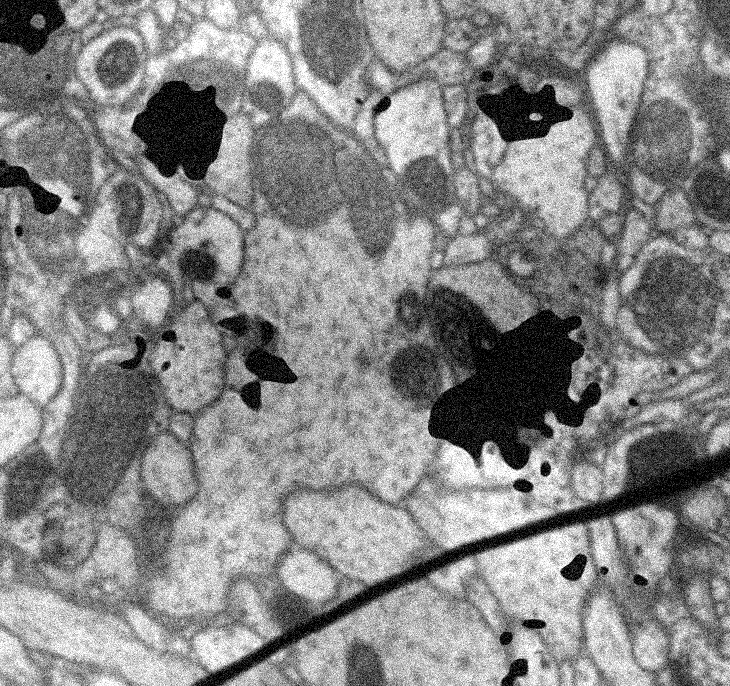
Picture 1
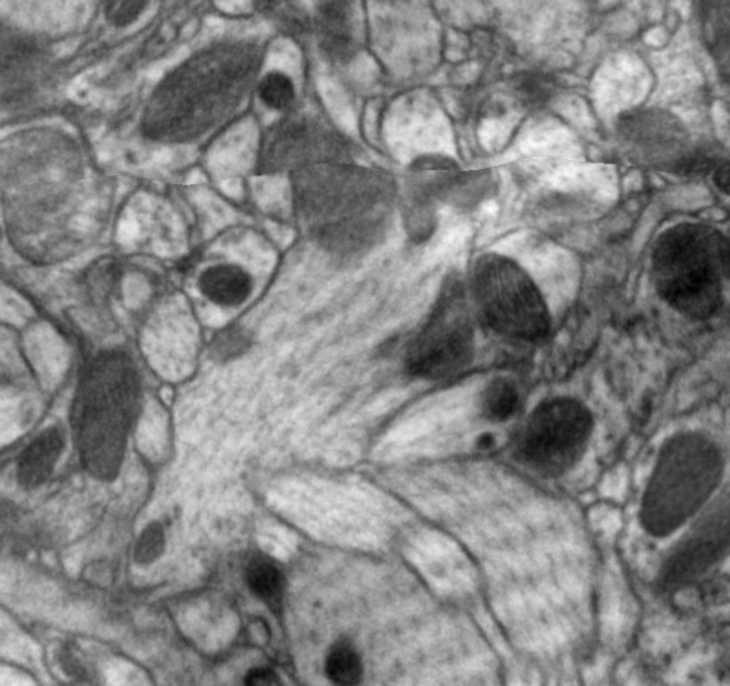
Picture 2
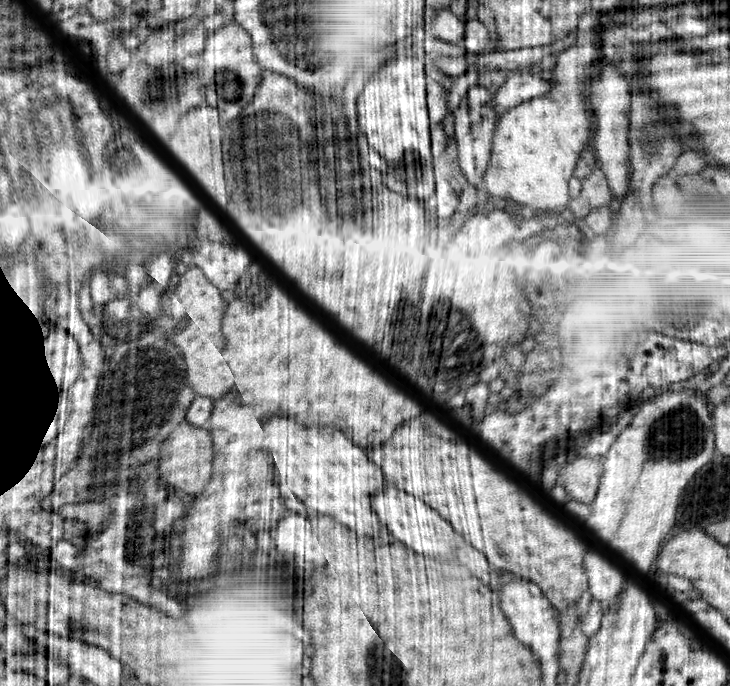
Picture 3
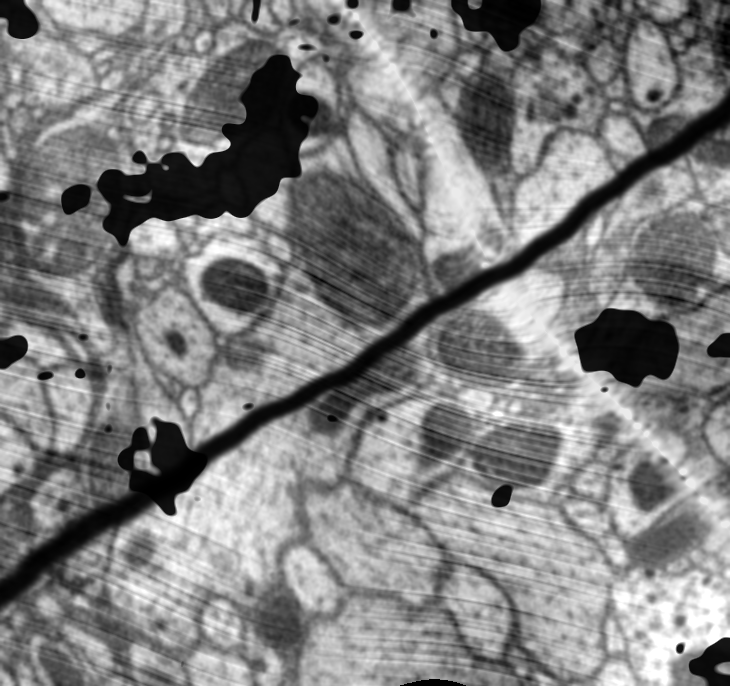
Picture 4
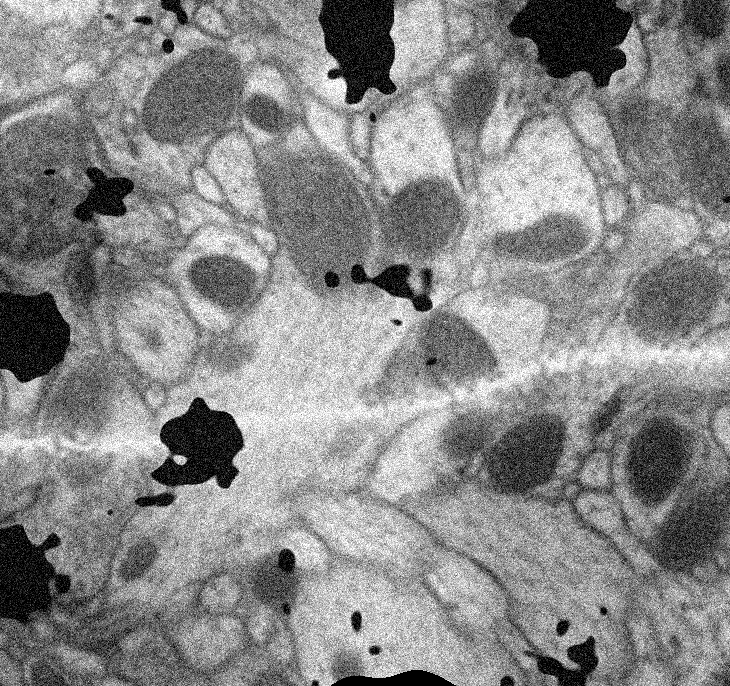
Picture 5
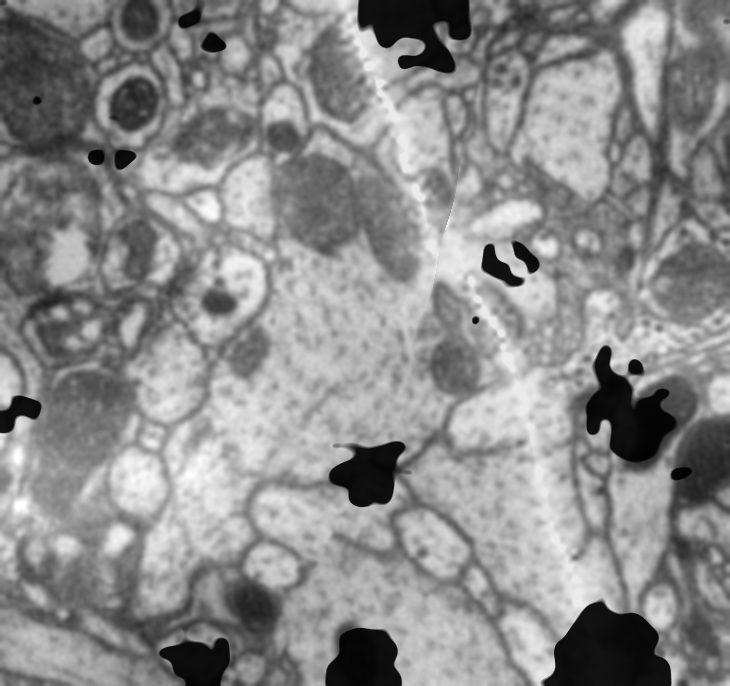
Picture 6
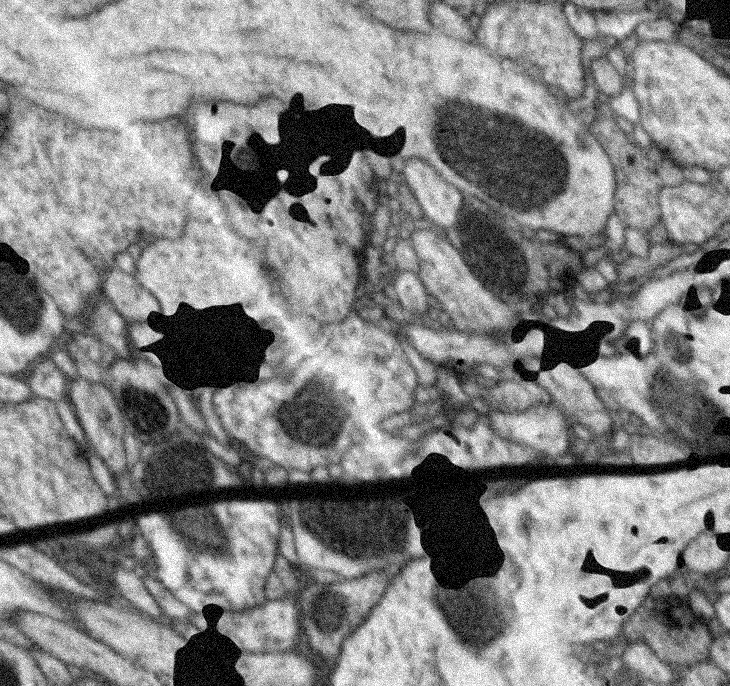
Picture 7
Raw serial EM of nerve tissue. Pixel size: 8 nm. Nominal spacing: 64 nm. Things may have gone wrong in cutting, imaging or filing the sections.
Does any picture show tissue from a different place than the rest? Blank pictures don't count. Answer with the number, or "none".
7

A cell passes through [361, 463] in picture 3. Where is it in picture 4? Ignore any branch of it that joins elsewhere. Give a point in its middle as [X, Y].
[381, 548]

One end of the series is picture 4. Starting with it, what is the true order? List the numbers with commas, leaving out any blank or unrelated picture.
4, 5, 2, 1, 6, 3

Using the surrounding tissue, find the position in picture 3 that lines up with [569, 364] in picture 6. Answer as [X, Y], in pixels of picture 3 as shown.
[540, 405]

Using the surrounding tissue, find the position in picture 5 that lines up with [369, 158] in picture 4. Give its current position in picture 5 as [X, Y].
[326, 137]

